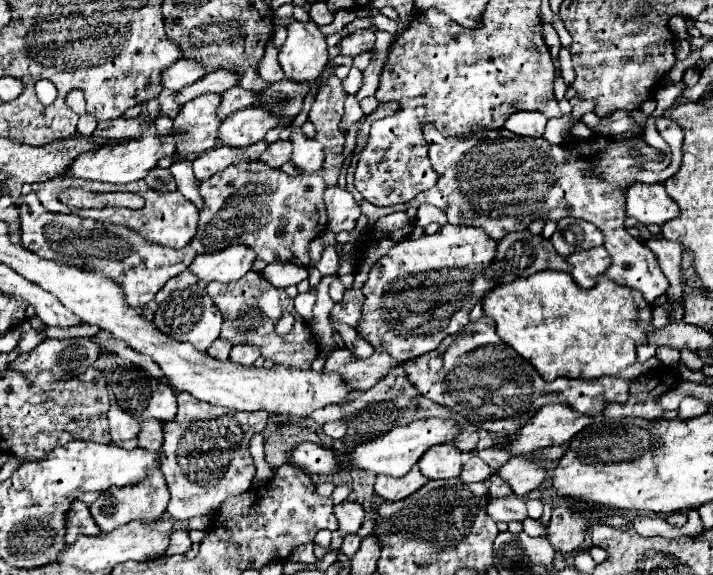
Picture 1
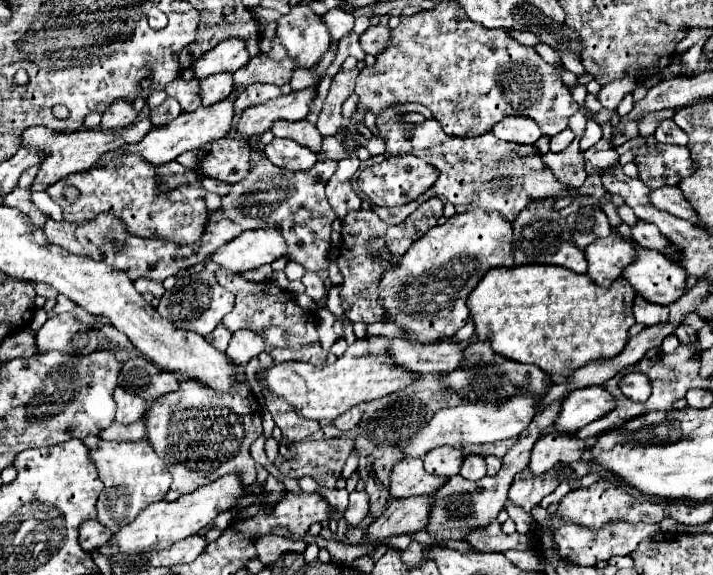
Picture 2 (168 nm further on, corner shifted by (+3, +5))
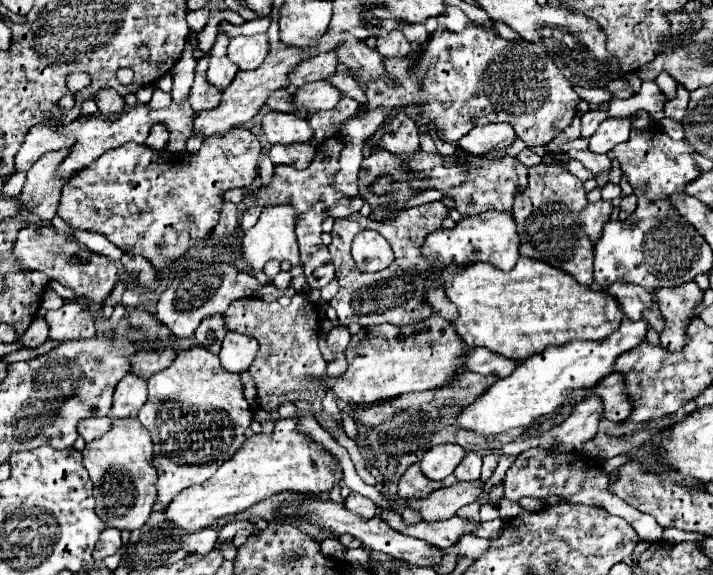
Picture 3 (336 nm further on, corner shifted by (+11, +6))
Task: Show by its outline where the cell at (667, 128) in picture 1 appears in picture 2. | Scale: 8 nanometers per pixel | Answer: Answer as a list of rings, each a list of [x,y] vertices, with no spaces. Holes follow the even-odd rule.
[[[661,121],[655,131],[657,143],[673,143],[673,145],[687,145],[689,137],[683,129],[677,127],[675,121]]]

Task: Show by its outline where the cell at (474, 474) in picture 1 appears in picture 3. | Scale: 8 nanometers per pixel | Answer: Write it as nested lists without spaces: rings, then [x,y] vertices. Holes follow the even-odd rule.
[[[467,452],[467,456],[461,460],[461,464],[453,472],[457,480],[479,480],[481,476],[481,454]]]

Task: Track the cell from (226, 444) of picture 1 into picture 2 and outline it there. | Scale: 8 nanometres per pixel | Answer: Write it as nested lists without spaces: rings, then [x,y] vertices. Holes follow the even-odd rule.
[[[179,379],[179,389],[151,401],[147,415],[147,439],[155,447],[157,455],[169,463],[173,475],[167,501],[175,501],[179,495],[193,493],[201,485],[209,485],[227,473],[239,473],[245,485],[253,485],[255,461],[249,455],[251,443],[263,435],[261,409],[251,387],[243,381],[229,393],[215,393],[201,381]]]

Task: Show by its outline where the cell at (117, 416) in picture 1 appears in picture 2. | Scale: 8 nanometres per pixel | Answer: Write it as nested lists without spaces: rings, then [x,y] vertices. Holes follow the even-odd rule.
[[[117,387],[115,389],[115,403],[117,403],[117,415],[115,421],[129,425],[135,421],[141,421],[145,417],[145,411],[149,407],[149,403],[141,397],[133,397],[133,393],[129,393],[127,389]]]

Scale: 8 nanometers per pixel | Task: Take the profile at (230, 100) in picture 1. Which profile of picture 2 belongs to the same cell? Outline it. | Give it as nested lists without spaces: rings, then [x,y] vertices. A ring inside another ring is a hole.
[[[261,83],[249,85],[239,93],[239,97],[235,101],[235,113],[243,113],[245,109],[261,105],[261,103],[265,103],[269,99],[279,97],[279,95],[281,95],[281,89],[275,87],[275,85],[261,85]]]

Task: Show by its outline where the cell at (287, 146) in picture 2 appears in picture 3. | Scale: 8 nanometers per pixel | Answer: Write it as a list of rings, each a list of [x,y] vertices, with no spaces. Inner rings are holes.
[[[311,142],[287,144],[287,146],[273,144],[269,150],[269,158],[273,160],[273,164],[287,164],[297,170],[305,170],[311,164],[315,152],[317,152],[317,148]]]

